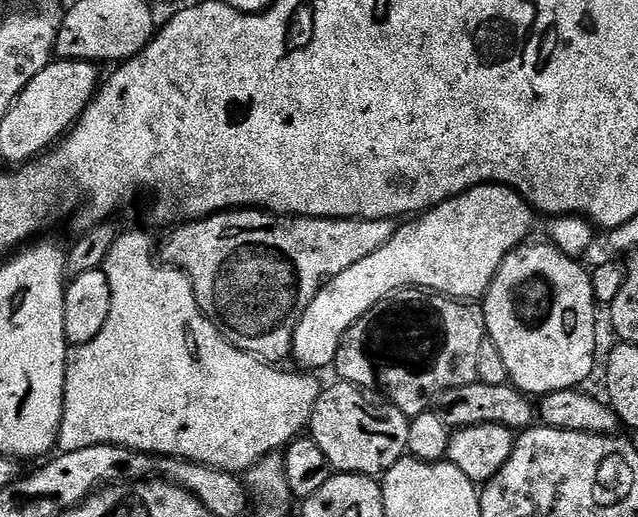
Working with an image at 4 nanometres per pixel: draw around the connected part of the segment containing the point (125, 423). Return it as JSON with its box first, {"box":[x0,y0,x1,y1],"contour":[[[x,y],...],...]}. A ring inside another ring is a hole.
{"box":[58,231,322,473],"contour":[[[128,231],[125,233],[117,234],[114,245],[110,249],[110,253],[106,253],[106,261],[102,265],[102,270],[106,273],[106,281],[110,281],[110,313],[106,317],[106,325],[102,325],[102,333],[98,333],[98,337],[94,337],[94,341],[89,343],[82,343],[71,348],[68,356],[68,368],[64,374],[64,412],[62,413],[62,421],[60,422],[60,437],[58,440],[58,447],[60,451],[74,451],[76,449],[90,449],[92,445],[114,445],[115,447],[129,447],[132,451],[145,451],[148,455],[155,455],[157,457],[167,457],[169,459],[189,459],[192,463],[201,463],[207,467],[213,467],[214,469],[222,469],[223,471],[230,471],[233,473],[246,473],[252,466],[258,462],[262,457],[279,452],[281,449],[288,446],[293,439],[297,438],[301,434],[300,431],[309,426],[312,421],[312,414],[314,413],[314,405],[318,401],[320,392],[322,390],[322,383],[319,383],[319,378],[305,377],[303,374],[291,375],[288,371],[279,371],[279,366],[271,363],[264,362],[263,359],[246,353],[242,349],[238,349],[234,345],[230,345],[230,341],[226,341],[226,337],[222,337],[222,333],[218,333],[218,329],[214,324],[208,320],[208,318],[202,313],[202,309],[198,305],[196,300],[196,294],[192,291],[192,282],[190,282],[182,272],[177,271],[175,267],[167,265],[161,265],[157,259],[157,244],[152,243],[152,239],[144,231]]]}

